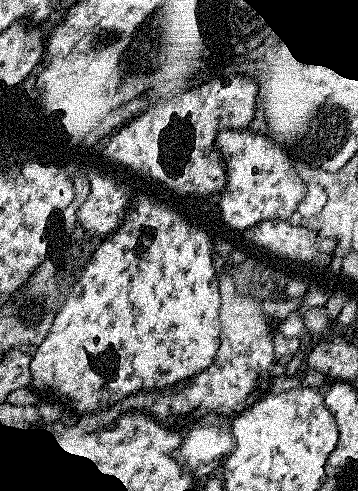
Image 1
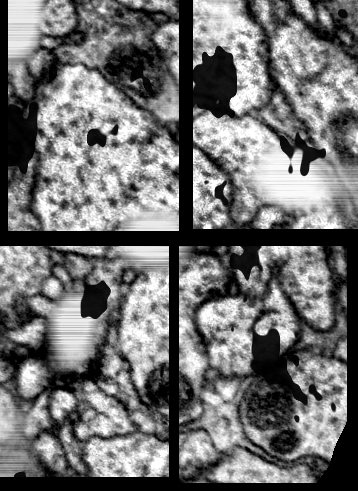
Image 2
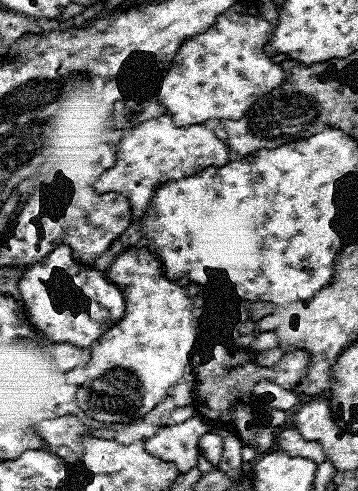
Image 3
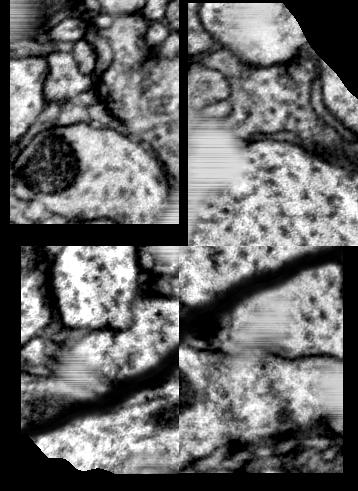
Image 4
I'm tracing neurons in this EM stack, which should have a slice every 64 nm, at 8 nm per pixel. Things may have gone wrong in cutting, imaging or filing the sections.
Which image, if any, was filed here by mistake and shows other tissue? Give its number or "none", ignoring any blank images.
none

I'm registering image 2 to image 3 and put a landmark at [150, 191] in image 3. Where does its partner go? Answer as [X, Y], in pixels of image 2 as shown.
[239, 188]

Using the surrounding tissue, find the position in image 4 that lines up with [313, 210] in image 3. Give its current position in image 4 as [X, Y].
[327, 209]

